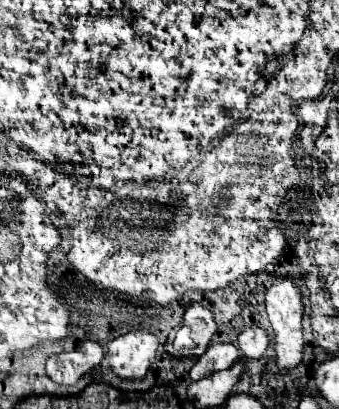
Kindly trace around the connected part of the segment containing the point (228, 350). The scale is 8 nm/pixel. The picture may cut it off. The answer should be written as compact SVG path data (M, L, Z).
M232 342L212 344L202 356L198 356L196 364L190 370L190 378L200 380L200 378L206 378L206 374L212 374L216 370L226 370L238 360L238 356L240 356L240 350Z

